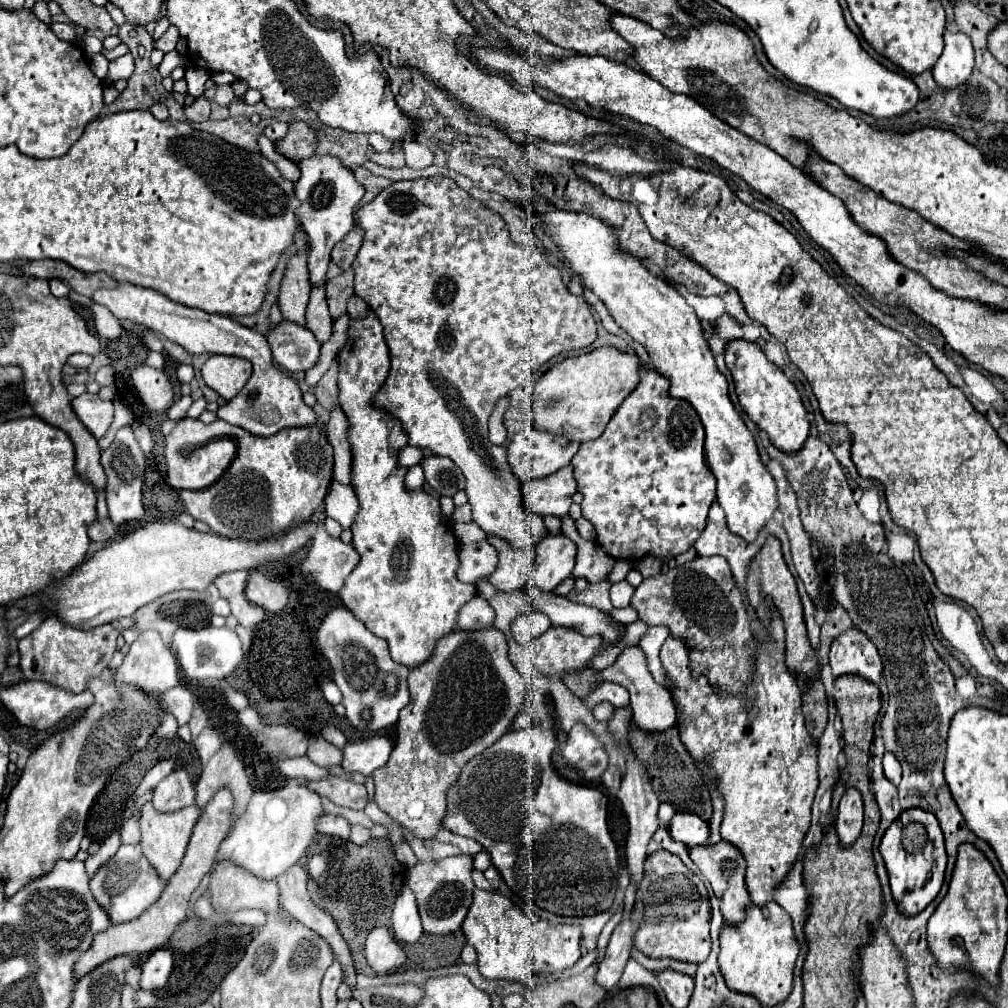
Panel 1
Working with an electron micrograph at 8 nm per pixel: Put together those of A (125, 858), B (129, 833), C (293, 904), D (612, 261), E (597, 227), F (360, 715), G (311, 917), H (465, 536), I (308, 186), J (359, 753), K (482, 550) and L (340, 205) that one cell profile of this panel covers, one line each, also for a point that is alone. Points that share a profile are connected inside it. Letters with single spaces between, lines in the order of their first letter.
A
B
C G
D E
F
H
I L
J
K

